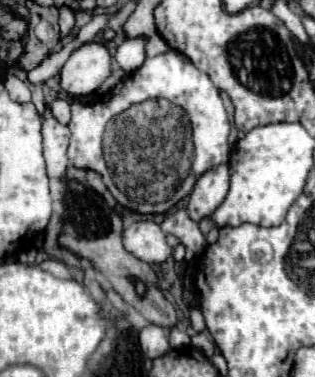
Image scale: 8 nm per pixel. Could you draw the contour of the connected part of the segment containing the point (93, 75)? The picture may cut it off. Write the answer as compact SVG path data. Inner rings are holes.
M85 43L71 53L61 71L61 89L69 95L93 93L113 71L113 57L105 43Z

